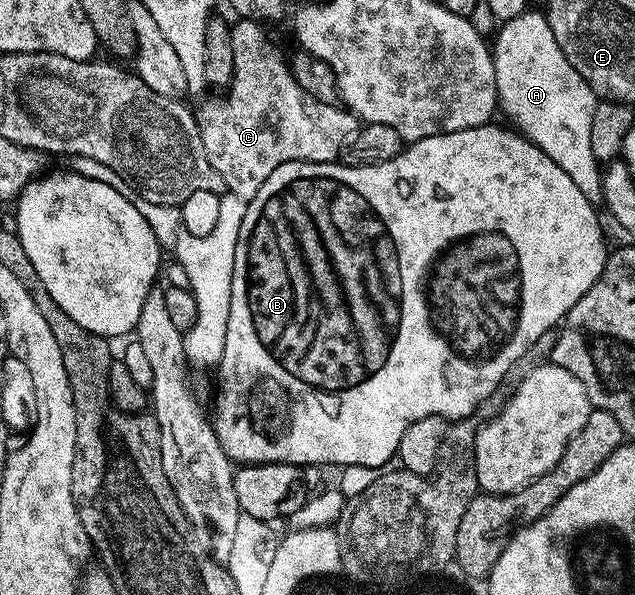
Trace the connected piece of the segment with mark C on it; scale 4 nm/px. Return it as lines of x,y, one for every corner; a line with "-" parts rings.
237,19
232,24
232,41
234,42
234,78
227,90
223,93
224,100
208,100
201,106
200,112
198,108
198,123
200,125
200,137
202,138
202,146
206,150
206,158
210,162
210,166
214,166
214,170
218,170
218,174
224,179
225,189
234,194
238,194
244,200
249,201
258,194
258,190
262,186
262,182
266,182
266,178
270,178
270,174
274,174
274,170
278,170
278,166
282,166
286,162
314,162
315,164
331,164
347,149
352,142
352,137
358,131
358,121
351,112
343,107
337,106
335,103
327,104
318,98
314,98
310,94
306,94
306,90
302,88
300,83
294,78
289,61
280,57
280,52
274,45
268,41
268,36
264,33
265,25
255,20

